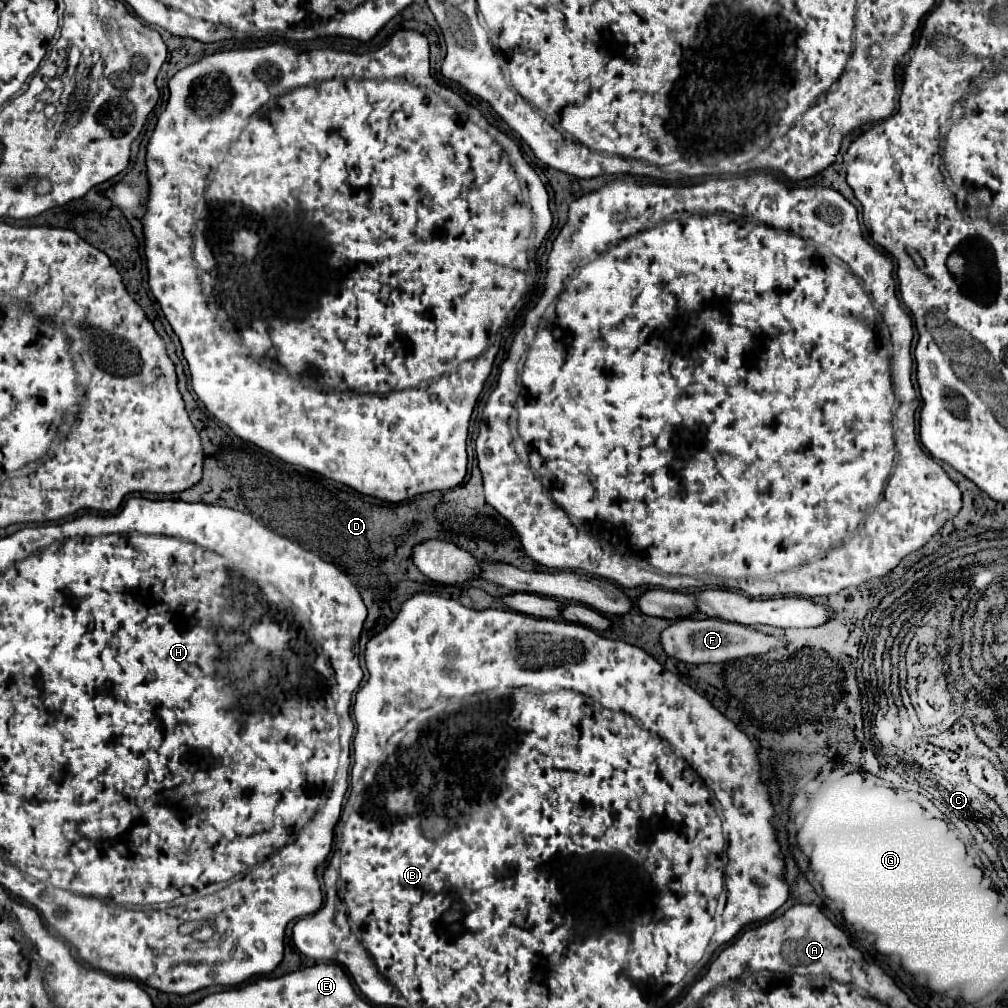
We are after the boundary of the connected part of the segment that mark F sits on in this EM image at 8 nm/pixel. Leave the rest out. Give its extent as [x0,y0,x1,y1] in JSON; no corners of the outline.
[662,618,786,664]

